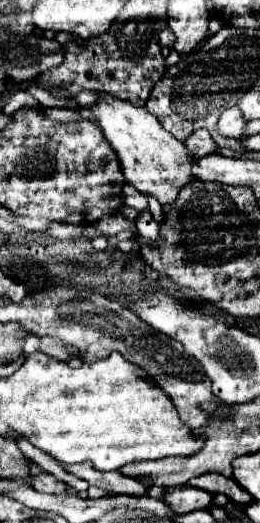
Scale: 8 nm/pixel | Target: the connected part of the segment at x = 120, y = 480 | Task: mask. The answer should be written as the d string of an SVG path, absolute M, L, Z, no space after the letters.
M89 463L85 465L71 465L69 473L85 479L89 485L95 485L99 489L105 491L113 491L113 493L123 493L123 495L133 495L133 497L143 497L147 495L147 487L143 487L141 483L137 483L131 477L117 473L99 473L95 471Z

